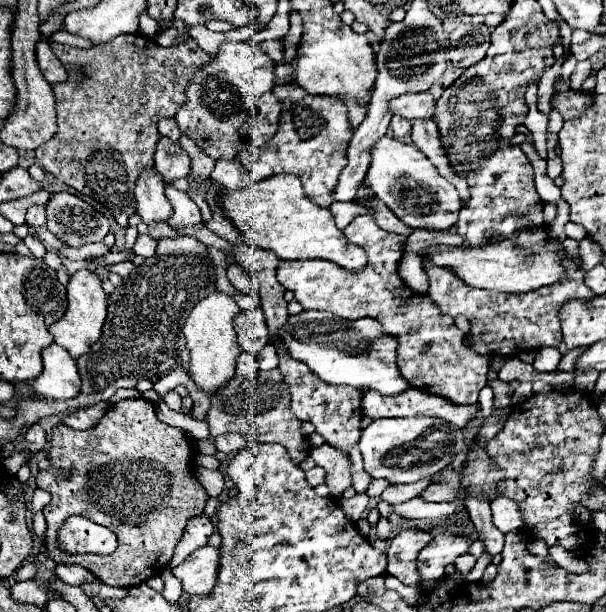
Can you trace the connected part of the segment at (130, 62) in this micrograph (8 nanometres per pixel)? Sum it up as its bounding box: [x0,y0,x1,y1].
[36,34,210,228]

